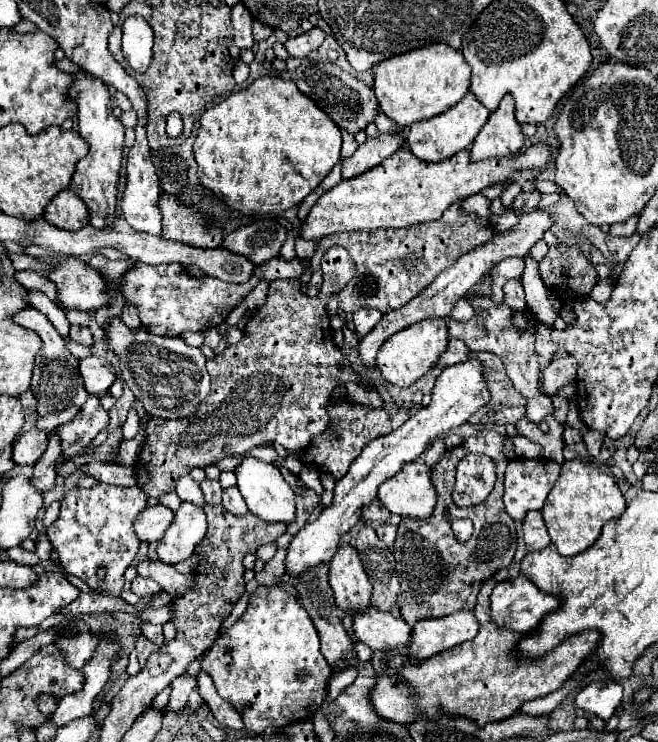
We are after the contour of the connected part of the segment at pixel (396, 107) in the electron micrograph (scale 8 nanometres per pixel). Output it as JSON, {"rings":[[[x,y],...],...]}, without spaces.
{"rings":[[[434,42],[382,60],[374,68],[374,92],[380,110],[398,126],[410,126],[412,122],[428,120],[458,104],[470,90],[472,68],[464,60],[462,52],[444,42]]]}

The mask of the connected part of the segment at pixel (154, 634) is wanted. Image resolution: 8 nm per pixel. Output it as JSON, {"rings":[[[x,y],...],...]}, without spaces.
{"rings":[[[142,622],[142,624],[140,624],[140,630],[142,630],[142,634],[144,634],[150,642],[162,646],[162,642],[164,642],[162,626],[154,626],[154,624],[150,624],[150,622]]]}

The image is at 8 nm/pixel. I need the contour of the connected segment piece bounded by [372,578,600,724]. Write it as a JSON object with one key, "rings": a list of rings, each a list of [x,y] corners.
{"rings":[[[494,578],[484,580],[478,594],[474,614],[480,620],[480,630],[476,638],[440,652],[424,662],[418,662],[416,666],[406,666],[400,672],[402,680],[398,680],[398,684],[392,682],[392,678],[388,678],[386,674],[378,676],[378,684],[372,692],[372,702],[382,718],[410,724],[418,718],[420,710],[424,710],[430,718],[436,718],[438,712],[444,710],[450,716],[460,714],[476,720],[478,724],[504,720],[514,716],[524,702],[558,690],[582,664],[582,660],[596,648],[600,636],[598,632],[588,630],[570,636],[554,652],[546,654],[540,660],[516,658],[514,648],[522,634],[494,628],[494,624],[490,624],[490,618],[486,616],[486,604],[490,604],[490,592],[495,584]]]}

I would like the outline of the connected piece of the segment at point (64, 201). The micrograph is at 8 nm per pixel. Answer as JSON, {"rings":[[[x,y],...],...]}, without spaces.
{"rings":[[[64,190],[46,206],[42,218],[62,230],[78,230],[88,224],[88,210],[78,196]]]}

